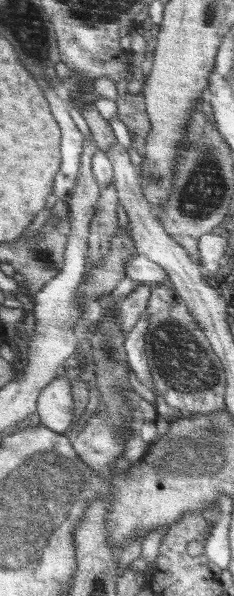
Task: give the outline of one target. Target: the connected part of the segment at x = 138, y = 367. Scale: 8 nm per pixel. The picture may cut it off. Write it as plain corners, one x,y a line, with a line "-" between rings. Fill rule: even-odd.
145,310
125,340
125,351
128,353
129,365
137,376
139,383
157,393
153,377
149,371
145,356
145,334
148,324
148,311

